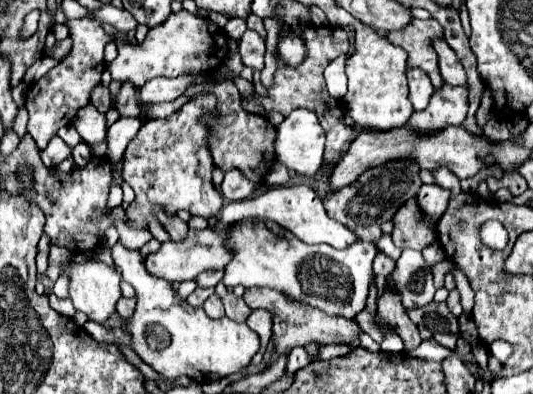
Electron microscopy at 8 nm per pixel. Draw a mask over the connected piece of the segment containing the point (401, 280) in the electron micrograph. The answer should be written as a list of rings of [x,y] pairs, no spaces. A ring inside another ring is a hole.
[[[405,249],[401,253],[393,273],[385,281],[385,289],[397,291],[405,307],[421,307],[433,301],[433,275],[425,267],[421,251]]]

